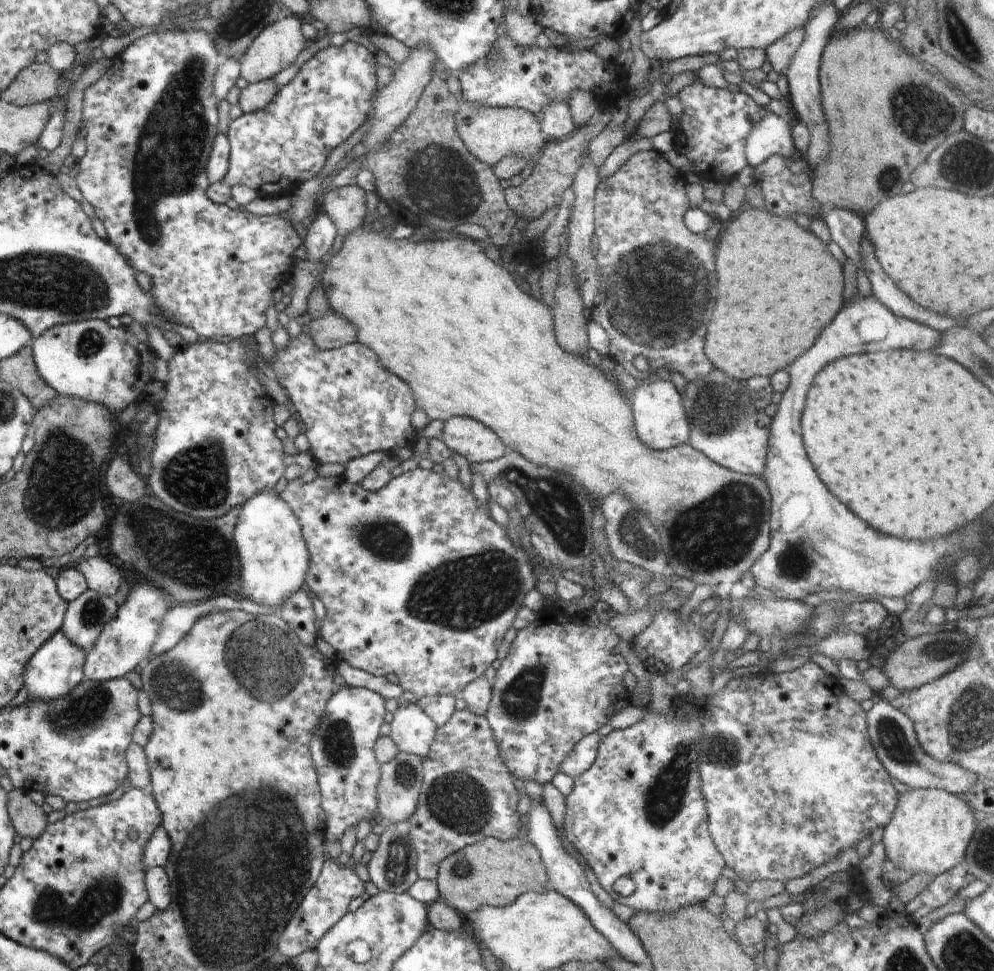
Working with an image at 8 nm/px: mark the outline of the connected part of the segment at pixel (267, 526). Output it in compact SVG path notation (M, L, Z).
M261 491L257 495L249 497L241 505L237 518L237 523L233 532L235 543L241 560L241 590L256 604L268 606L280 612L288 598L295 592L303 589L306 580L308 565L311 562L306 543L302 538L301 528L296 515L290 510L290 507L281 498L281 494L272 491Z

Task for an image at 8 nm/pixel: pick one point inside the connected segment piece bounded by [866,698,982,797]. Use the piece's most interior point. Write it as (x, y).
(892, 733)

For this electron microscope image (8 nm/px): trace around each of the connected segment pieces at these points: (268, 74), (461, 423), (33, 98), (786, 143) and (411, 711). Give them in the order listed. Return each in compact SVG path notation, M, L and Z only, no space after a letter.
M289 16L266 25L264 30L252 41L240 61L241 77L247 83L257 83L266 79L273 79L282 73L287 66L294 65L298 54L307 48L309 42L302 35L300 26L302 21L298 16Z
M460 415L444 421L441 440L470 463L495 461L508 451L495 432L473 418Z
M32 63L21 70L6 90L1 92L1 100L23 107L43 103L54 98L62 81L62 75L49 63Z
M769 112L757 125L753 126L746 138L745 155L748 165L754 168L764 164L765 160L774 155L790 159L796 151L788 115L780 117Z
M416 703L399 706L393 712L392 721L389 723L389 737L397 744L400 751L419 756L422 760L429 753L437 724Z

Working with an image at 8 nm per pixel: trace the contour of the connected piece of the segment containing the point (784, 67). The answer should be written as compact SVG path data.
M803 28L794 29L786 36L773 42L766 48L767 62L770 62L773 70L778 73L784 73L788 70L790 63L800 45L804 42L805 30Z

